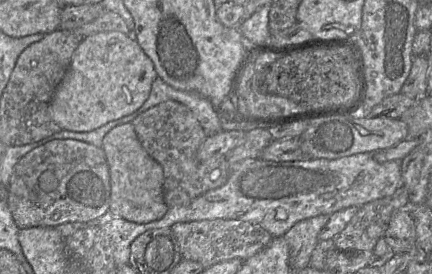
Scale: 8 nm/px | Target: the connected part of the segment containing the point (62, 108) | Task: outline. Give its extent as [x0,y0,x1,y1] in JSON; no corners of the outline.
[49,31,156,130]

